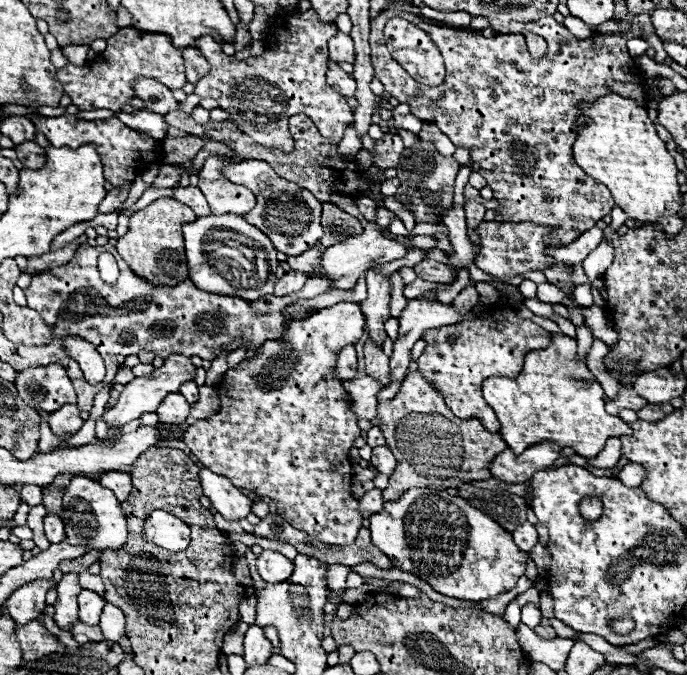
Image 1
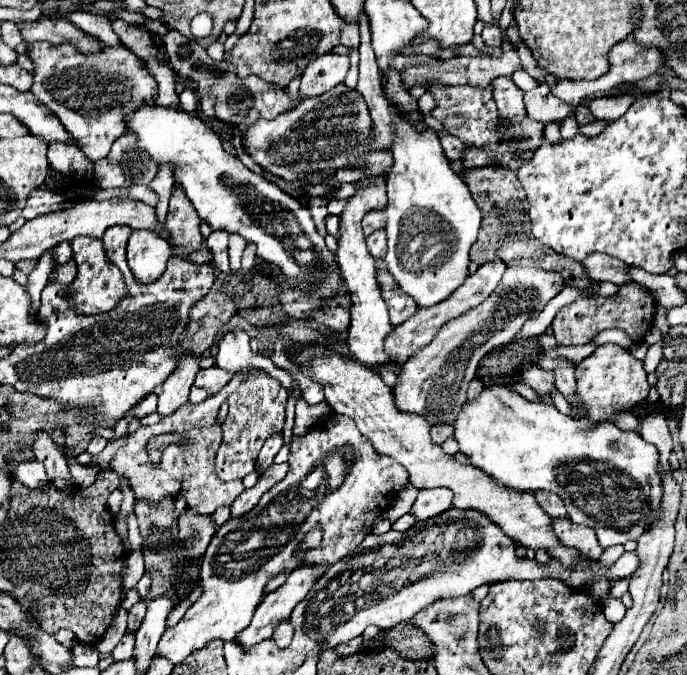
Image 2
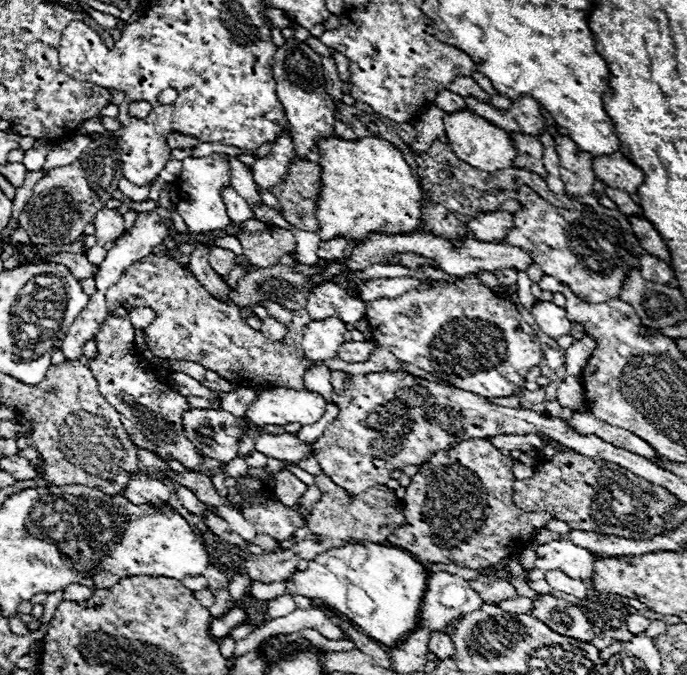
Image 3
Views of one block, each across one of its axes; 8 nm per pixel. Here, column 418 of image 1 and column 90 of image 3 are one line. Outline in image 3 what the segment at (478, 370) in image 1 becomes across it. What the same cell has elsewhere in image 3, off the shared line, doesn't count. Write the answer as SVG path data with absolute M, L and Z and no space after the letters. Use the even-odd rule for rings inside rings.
M106 316L104 324L100 326L100 330L96 332L94 336L94 342L96 342L96 356L88 360L88 368L92 370L96 382L98 382L98 388L100 388L100 394L116 408L116 412L124 414L132 424L128 428L128 434L132 438L132 442L138 446L138 448L144 448L152 454L156 454L158 458L170 458L170 460L176 460L180 462L182 466L186 468L192 468L192 470L198 470L200 468L200 462L202 462L202 456L198 452L198 448L186 438L186 432L182 428L182 418L184 418L184 412L188 412L190 404L186 402L186 398L182 394L178 394L164 376L158 376L152 368L142 368L140 364L140 356L134 348L134 328L130 324L130 318L128 316L122 316L122 318L116 318L116 316Z

